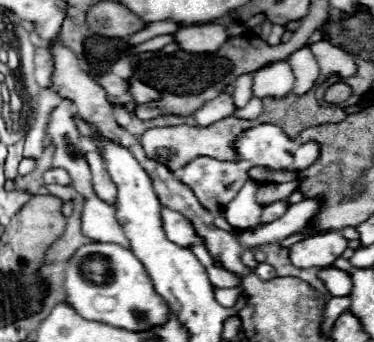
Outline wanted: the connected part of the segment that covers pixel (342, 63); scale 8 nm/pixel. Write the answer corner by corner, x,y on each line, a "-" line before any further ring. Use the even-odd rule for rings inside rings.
326,39
312,43
310,49
312,49
314,57
324,57
324,61
320,59
324,79
332,73
338,73
340,77
350,77
356,73
356,63
354,63
352,55
348,55
344,49
328,43

